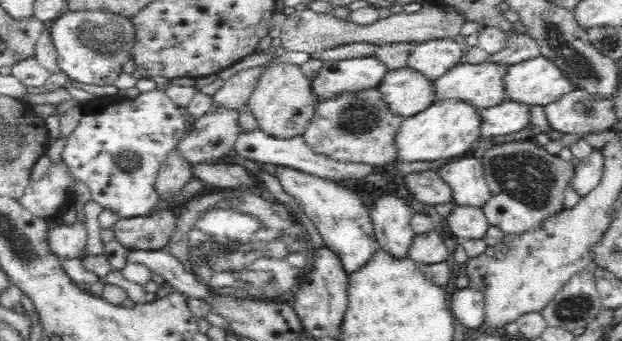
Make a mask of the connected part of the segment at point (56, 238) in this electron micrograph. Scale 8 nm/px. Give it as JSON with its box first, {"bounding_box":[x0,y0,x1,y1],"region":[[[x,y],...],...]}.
{"bounding_box":[48,222,88,258],"region":[[[79,222],[73,225],[58,225],[48,232],[48,243],[51,252],[60,258],[78,258],[85,250],[88,240],[88,229]]]}

